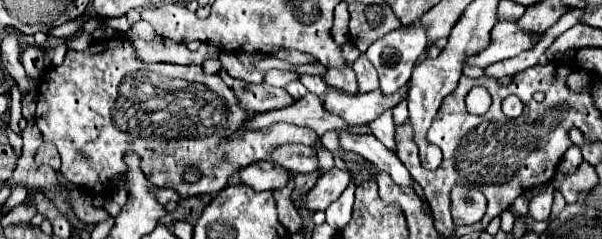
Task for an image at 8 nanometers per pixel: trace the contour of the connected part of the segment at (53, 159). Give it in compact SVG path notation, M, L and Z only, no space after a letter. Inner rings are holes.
M43 143L43 145L41 145L41 149L39 149L39 161L37 161L37 165L49 165L49 167L53 167L55 171L59 171L59 167L61 167L61 161L59 161L59 153L55 151L53 143Z

